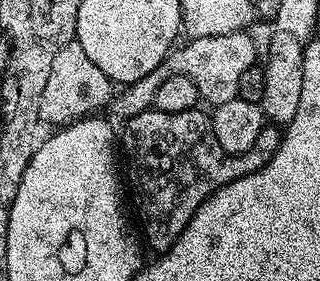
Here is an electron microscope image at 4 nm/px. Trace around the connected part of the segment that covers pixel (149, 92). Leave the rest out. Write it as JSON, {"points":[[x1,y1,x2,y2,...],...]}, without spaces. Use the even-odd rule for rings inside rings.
{"points":[[235,30,222,36,204,36,202,38,188,38,183,44,177,45,168,55,165,62,150,76,142,80,125,85,124,90,115,95,110,103,110,110,127,120,138,116,143,110,153,109,152,101,156,95,158,84,166,80,166,76,173,74,188,74,194,80,196,87,201,90,203,101,209,102,209,107,215,108,226,104,226,100,234,100,238,97,238,80,242,80,242,72,246,68,257,65,256,46,252,43,251,33]]}

